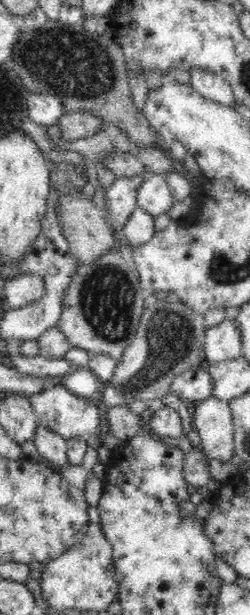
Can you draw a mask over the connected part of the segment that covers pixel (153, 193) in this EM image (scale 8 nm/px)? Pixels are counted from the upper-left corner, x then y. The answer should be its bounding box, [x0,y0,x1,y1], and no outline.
[137,173,176,216]

